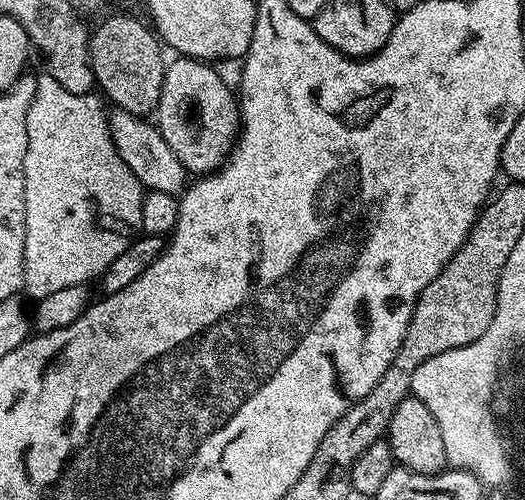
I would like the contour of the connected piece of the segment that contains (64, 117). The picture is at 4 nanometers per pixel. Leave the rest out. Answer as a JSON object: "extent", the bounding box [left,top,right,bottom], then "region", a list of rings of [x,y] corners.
{"extent":[23,75,144,302],"region":[[[40,75],[37,79],[37,90],[33,102],[29,106],[27,115],[27,125],[29,126],[29,146],[25,154],[25,166],[23,167],[23,177],[25,178],[25,266],[23,267],[23,292],[32,301],[38,302],[41,298],[46,298],[48,294],[54,294],[57,290],[62,290],[64,286],[77,286],[87,284],[91,279],[102,277],[103,271],[129,246],[133,239],[131,228],[139,228],[141,222],[141,202],[143,201],[144,186],[142,182],[125,166],[125,162],[117,154],[113,146],[113,138],[109,134],[107,125],[108,109],[103,108],[104,101],[98,95],[69,94],[61,82],[57,82],[52,76]]]}

